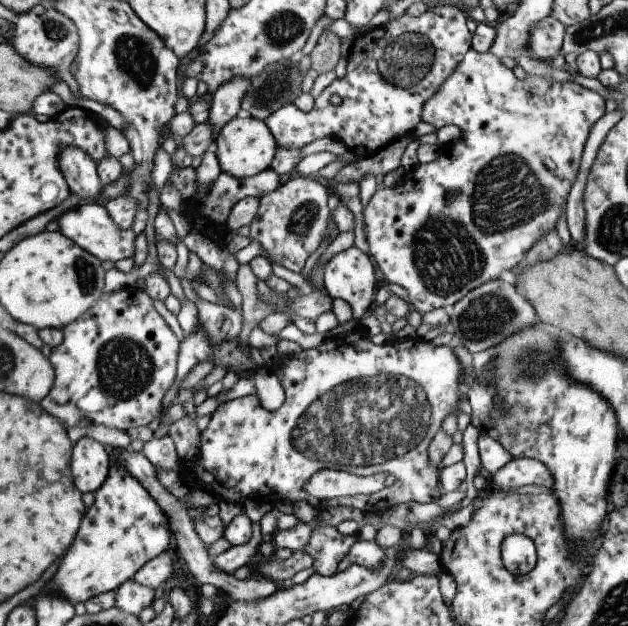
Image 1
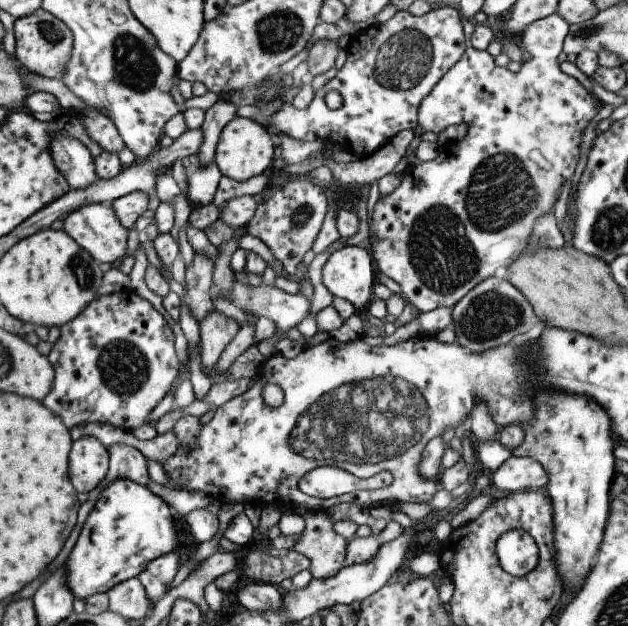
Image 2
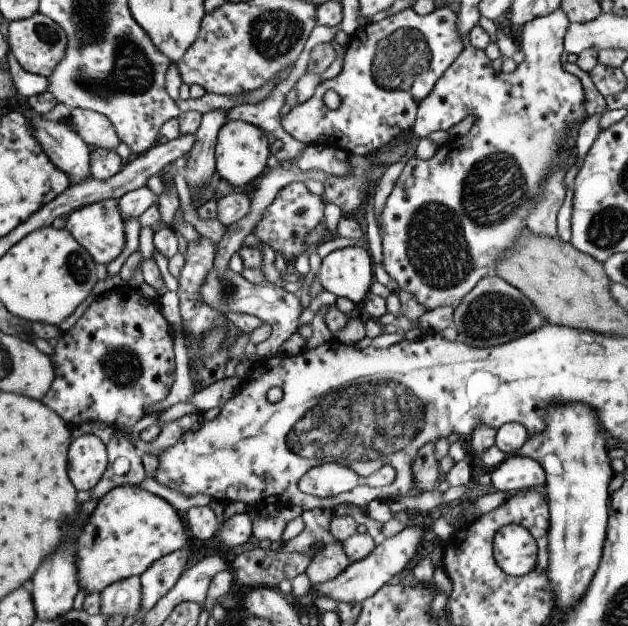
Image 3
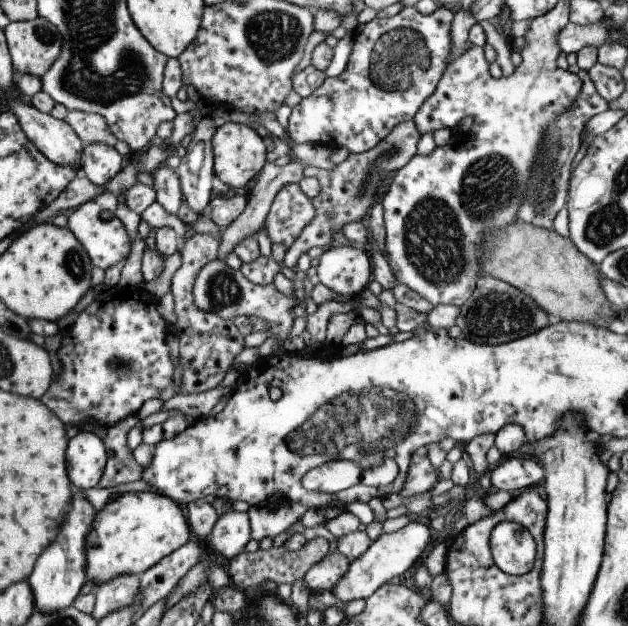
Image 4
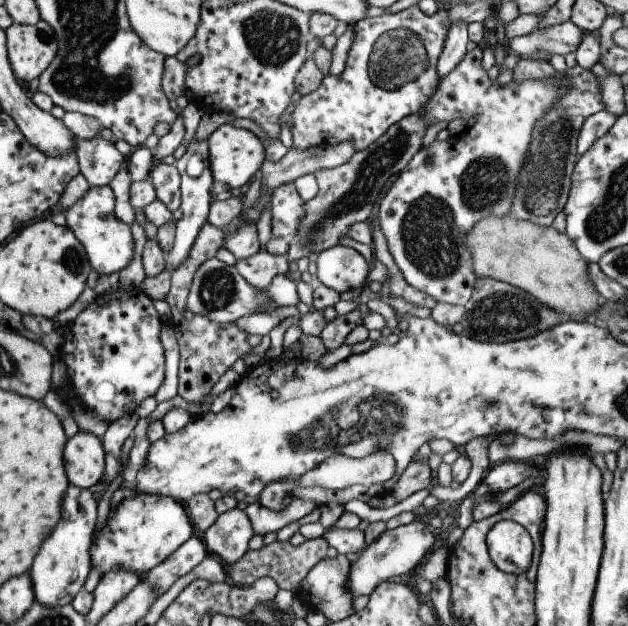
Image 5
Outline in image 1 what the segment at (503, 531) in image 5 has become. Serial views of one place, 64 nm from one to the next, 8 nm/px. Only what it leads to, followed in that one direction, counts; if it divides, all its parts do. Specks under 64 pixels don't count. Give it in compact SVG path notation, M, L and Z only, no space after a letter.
M510 535L502 541L503 565L513 575L527 575L537 563L537 548L526 535Z

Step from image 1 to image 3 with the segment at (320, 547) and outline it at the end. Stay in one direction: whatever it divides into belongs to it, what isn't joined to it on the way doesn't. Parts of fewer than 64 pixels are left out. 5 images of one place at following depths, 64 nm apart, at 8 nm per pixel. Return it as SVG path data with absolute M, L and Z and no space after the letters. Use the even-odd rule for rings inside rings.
M314 509L303 511L300 516L299 527L292 533L288 534L285 539L285 544L280 550L285 552L298 552L301 554L311 554L311 563L306 569L306 574L312 585L322 584L327 580L336 578L349 564L348 557L345 555L343 541L338 540L330 532L330 523L333 519L333 510L331 509ZM323 543L321 549L313 549L319 544Z

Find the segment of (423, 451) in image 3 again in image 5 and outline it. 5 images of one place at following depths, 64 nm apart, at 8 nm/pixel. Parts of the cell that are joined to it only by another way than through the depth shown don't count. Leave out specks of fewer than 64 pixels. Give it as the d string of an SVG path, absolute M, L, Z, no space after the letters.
M412 459L406 470L396 477L397 484L391 495L400 502L418 490L430 489L434 480L434 472L428 467L427 461Z

